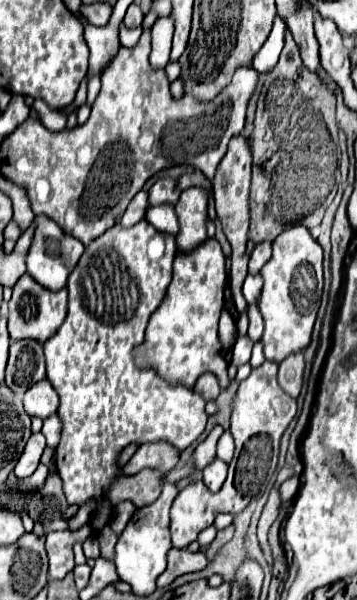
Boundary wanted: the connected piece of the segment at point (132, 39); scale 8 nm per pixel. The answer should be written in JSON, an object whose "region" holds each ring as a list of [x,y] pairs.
{"region":[[[120,23],[120,35],[118,35],[120,45],[124,45],[124,47],[134,47],[134,45],[138,43],[140,35],[142,35],[142,27],[138,27],[138,29],[128,29],[128,27],[124,27],[124,23]]]}

